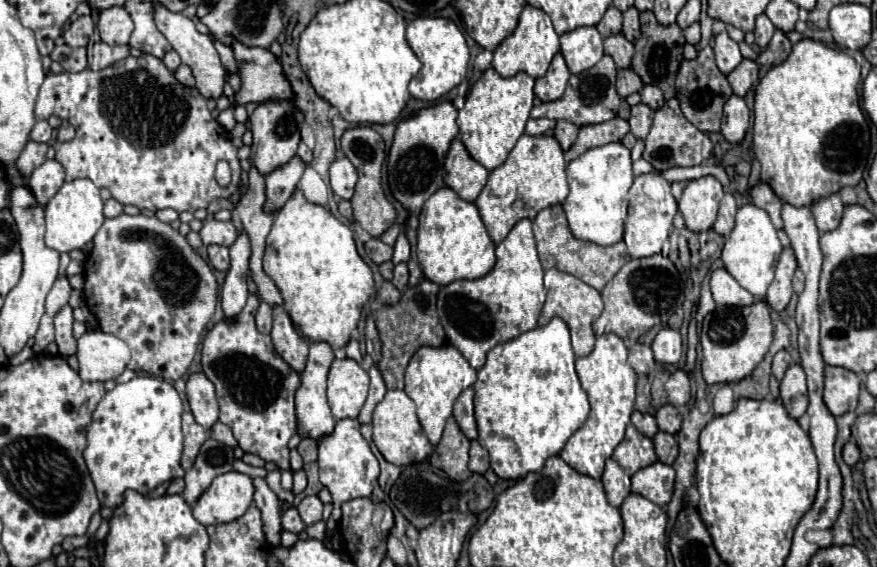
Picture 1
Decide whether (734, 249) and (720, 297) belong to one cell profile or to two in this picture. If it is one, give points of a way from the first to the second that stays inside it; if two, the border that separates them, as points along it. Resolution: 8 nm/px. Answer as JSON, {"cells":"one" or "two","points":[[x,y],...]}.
{"cells":"two","points":[[721,265],[727,269],[727,272],[745,290],[756,296],[757,300]]}

